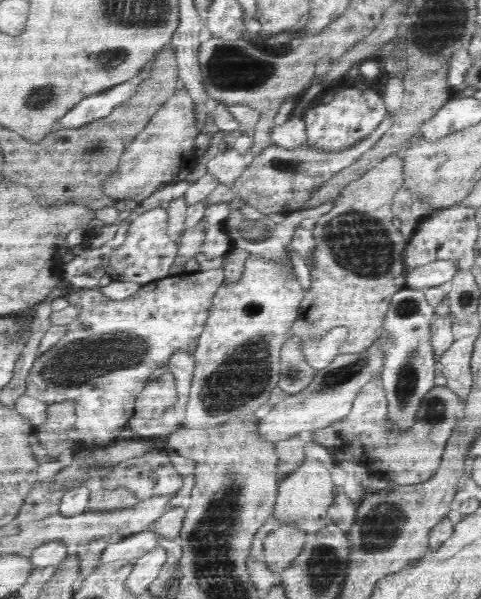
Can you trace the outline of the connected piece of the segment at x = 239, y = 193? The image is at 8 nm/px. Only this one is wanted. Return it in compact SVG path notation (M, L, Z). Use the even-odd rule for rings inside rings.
M394 115L386 117L384 123L366 139L358 141L358 145L350 147L350 151L342 151L342 153L326 153L326 151L316 151L302 144L294 149L286 149L279 145L272 144L265 147L260 153L250 161L249 166L242 172L242 175L235 181L232 187L228 185L218 184L206 197L206 205L229 203L236 197L250 203L256 209L257 213L270 214L280 213L283 215L292 214L300 207L304 207L304 203L312 197L312 191L318 185L326 183L332 175L336 175L338 171L342 171L344 167L348 167L352 162L356 161L360 155L364 155L368 149L372 149L376 145L376 141L390 129L395 119Z

